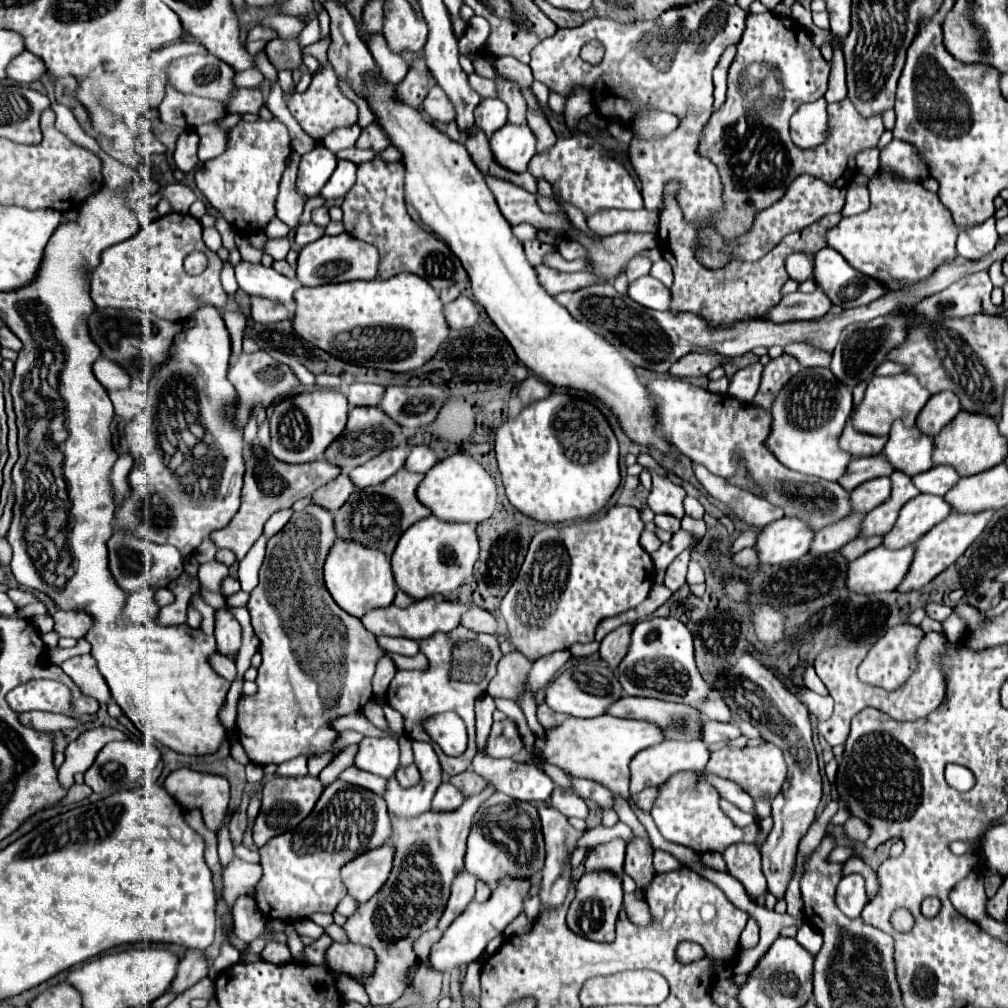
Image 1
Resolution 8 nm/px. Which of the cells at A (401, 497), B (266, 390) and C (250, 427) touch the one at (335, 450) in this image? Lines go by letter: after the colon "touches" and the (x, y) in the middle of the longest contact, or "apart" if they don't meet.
A: apart
B: apart
C: apart

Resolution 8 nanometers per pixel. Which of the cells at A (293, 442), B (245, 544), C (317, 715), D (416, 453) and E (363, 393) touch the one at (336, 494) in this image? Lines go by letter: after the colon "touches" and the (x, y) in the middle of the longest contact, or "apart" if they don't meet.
A: apart
B: touches (324, 484)
C: touches (322, 506)
D: apart
E: apart

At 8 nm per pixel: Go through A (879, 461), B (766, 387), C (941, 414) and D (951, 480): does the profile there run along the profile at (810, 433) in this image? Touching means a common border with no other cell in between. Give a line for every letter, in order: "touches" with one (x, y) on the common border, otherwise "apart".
A: touches (846, 470)
B: touches (781, 388)
C: apart
D: apart

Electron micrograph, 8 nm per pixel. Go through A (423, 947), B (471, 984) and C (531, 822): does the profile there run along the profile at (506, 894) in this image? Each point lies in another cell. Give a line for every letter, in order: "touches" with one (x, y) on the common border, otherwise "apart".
A: touches (432, 945)
B: touches (472, 962)
C: touches (513, 879)

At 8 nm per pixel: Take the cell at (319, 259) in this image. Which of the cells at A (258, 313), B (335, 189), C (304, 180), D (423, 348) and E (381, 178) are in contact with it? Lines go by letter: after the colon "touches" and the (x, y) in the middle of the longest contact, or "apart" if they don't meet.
A: apart
B: apart
C: apart
D: touches (339, 282)
E: touches (370, 244)

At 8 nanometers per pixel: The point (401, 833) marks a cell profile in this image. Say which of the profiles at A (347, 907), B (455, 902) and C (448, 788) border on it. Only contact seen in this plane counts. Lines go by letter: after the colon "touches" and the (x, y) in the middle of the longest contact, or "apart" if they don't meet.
A: touches (353, 912)
B: touches (448, 897)
C: touches (448, 810)

